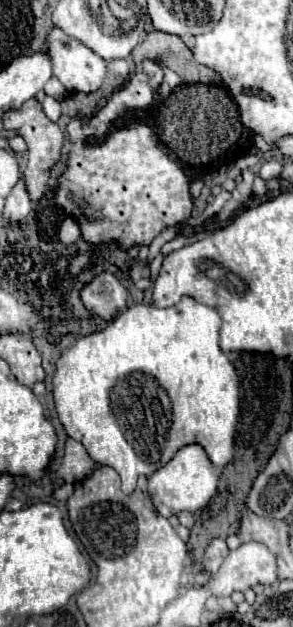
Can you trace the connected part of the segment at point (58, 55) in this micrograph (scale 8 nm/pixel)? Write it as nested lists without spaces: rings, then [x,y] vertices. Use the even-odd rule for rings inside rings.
[[[52,28],[48,34],[46,50],[54,64],[54,76],[68,92],[94,92],[104,82],[106,60],[60,28]]]

